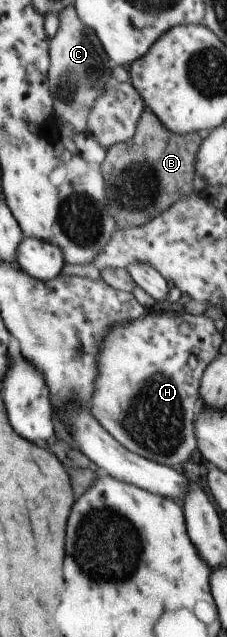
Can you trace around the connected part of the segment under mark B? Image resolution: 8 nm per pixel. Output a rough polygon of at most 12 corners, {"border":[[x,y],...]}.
{"border":[[145,108],[100,165],[117,229],[197,193],[198,132]]}

